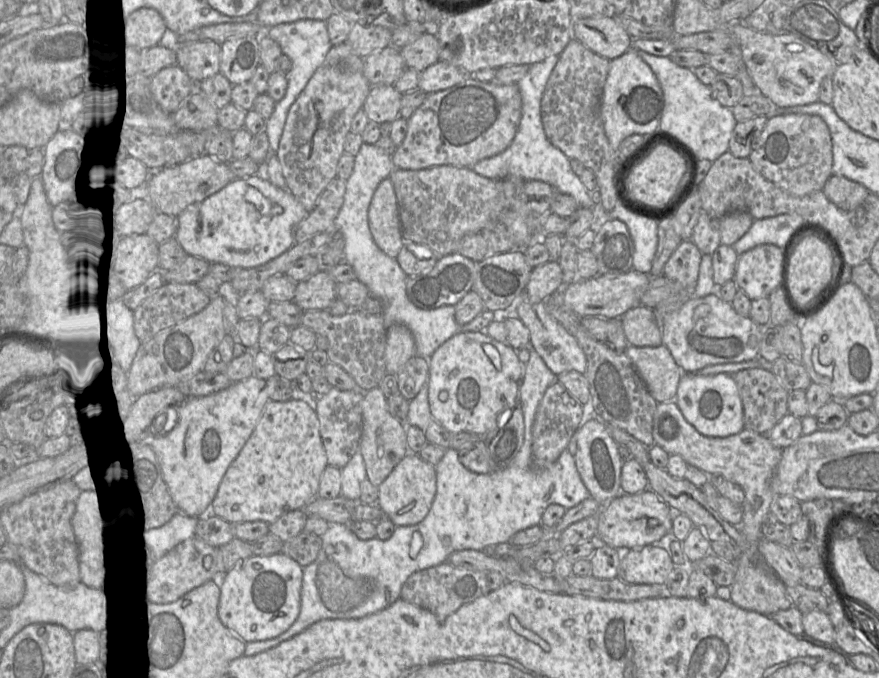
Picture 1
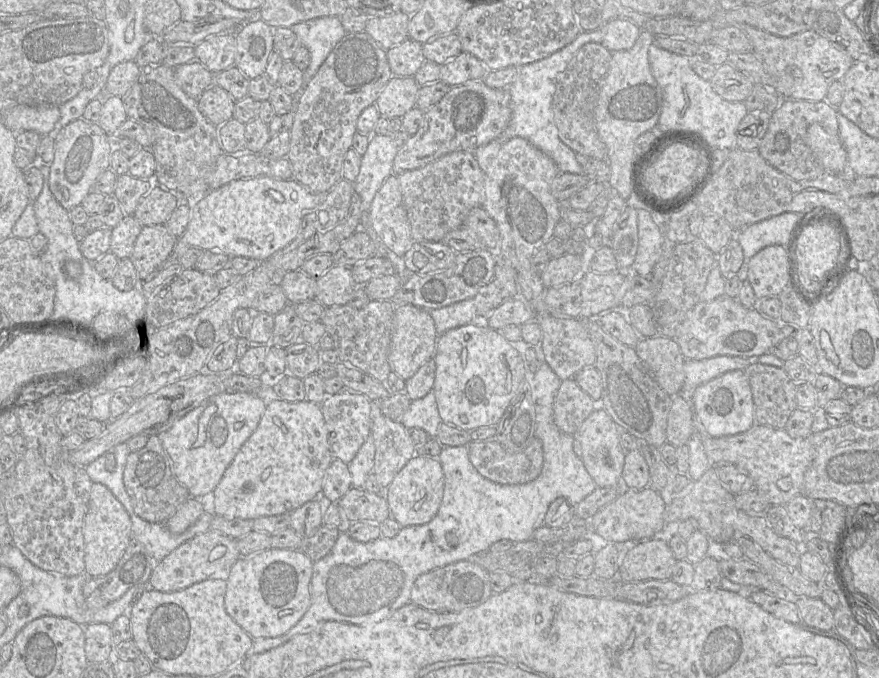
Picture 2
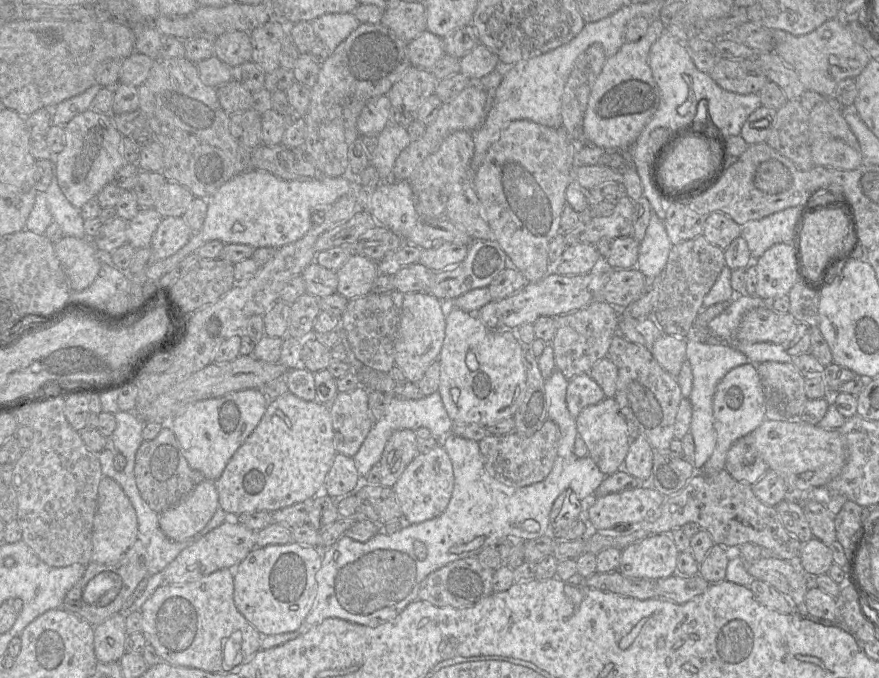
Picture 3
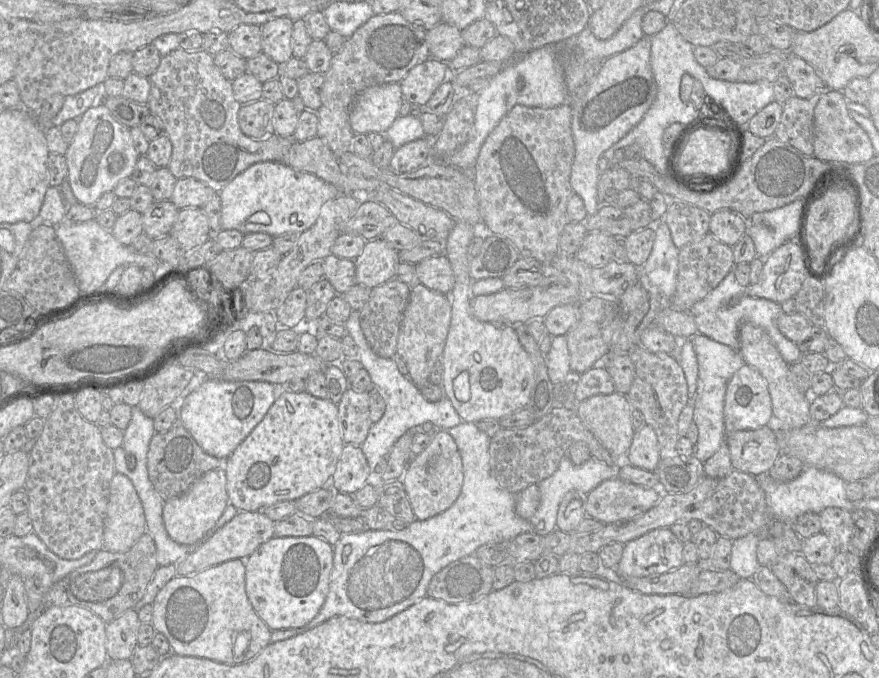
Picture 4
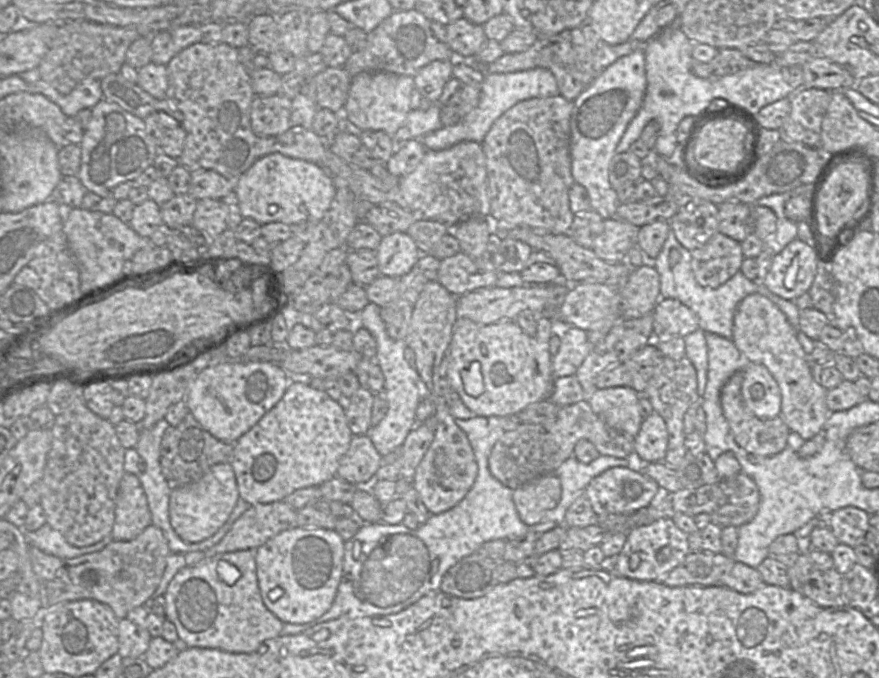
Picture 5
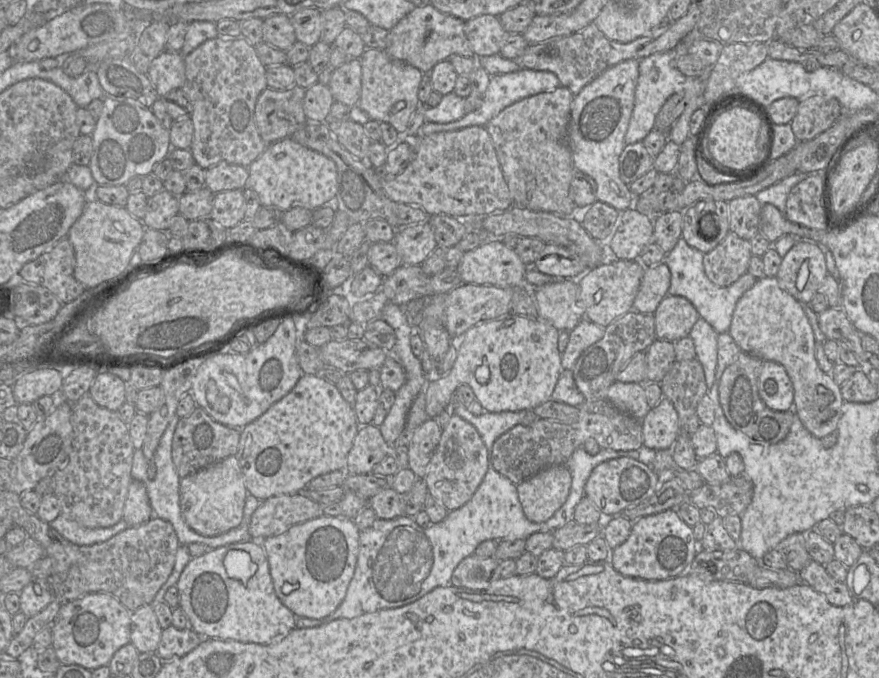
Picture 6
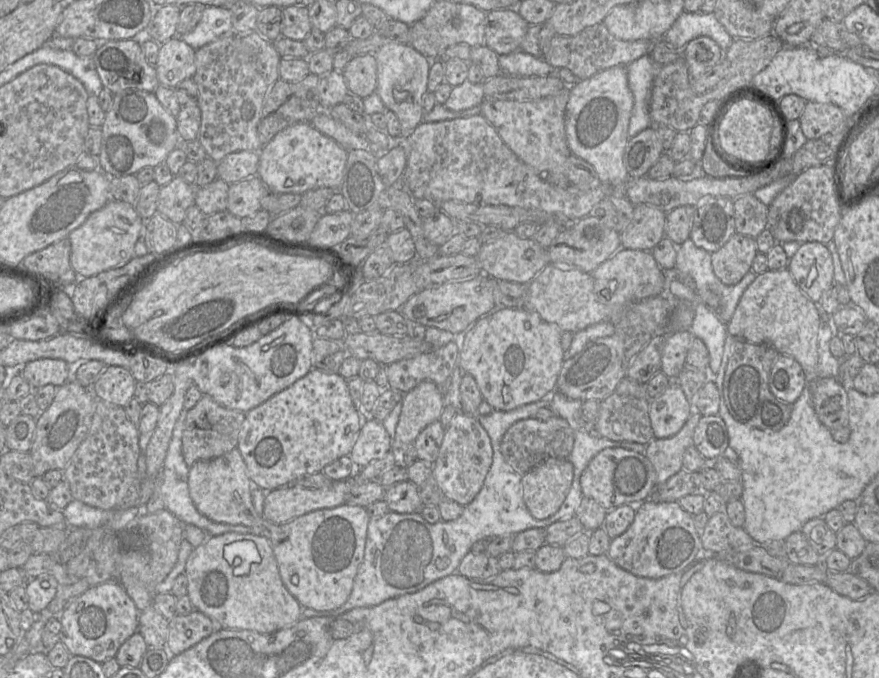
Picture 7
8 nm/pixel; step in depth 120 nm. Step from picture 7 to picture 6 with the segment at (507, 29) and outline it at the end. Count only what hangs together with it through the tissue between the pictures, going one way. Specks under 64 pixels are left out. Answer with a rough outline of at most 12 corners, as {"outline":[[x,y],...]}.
{"outline":[[490,14],[466,20],[474,57],[499,54],[510,35]]}

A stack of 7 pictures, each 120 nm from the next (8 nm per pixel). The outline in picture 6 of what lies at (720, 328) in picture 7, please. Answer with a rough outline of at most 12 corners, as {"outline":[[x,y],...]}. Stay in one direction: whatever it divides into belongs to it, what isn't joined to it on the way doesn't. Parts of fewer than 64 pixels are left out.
{"outline":[[699,317],[689,336],[708,389],[715,380],[718,332]]}

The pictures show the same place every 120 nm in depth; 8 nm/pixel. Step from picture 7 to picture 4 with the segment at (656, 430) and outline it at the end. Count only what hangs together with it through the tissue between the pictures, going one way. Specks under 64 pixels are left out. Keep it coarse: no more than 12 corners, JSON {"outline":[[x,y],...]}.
{"outline":[[654,429],[635,432],[627,452],[630,465],[654,471],[660,451]]}

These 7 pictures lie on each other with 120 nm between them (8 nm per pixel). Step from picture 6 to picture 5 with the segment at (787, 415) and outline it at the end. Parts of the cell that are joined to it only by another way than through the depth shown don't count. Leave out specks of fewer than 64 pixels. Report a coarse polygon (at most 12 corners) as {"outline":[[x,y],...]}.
{"outline":[[744,369],[721,390],[723,414],[739,446],[773,456],[791,430],[780,415],[761,419],[741,393]]}

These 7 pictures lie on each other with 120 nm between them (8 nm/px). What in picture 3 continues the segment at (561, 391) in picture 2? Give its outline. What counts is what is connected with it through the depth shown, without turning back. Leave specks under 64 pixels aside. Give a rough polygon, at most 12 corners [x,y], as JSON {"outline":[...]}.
{"outline":[[589,374],[568,382],[566,403],[574,418],[605,393]]}

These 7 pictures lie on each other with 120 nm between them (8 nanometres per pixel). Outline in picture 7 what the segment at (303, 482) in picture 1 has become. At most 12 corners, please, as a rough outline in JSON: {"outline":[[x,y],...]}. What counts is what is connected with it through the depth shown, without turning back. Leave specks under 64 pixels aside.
{"outline":[[312,368],[245,413],[237,449],[274,490],[350,455],[347,380]]}

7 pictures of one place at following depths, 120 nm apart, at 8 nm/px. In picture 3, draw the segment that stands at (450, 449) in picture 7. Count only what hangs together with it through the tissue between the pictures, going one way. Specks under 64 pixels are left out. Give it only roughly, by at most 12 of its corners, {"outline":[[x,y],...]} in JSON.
{"outline":[[439,444],[418,453],[392,488],[405,524],[443,513],[452,462]]}

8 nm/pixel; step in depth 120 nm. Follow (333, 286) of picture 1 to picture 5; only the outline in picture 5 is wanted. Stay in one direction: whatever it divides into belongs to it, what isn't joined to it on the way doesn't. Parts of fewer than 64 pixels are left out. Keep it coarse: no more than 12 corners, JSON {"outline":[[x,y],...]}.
{"outline":[[406,232],[383,236],[381,276],[409,273],[422,255]]}

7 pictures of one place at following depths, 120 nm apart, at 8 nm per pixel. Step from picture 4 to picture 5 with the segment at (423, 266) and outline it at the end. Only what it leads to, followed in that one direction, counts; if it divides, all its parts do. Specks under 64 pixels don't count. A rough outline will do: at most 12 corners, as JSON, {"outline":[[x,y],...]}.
{"outline":[[488,251],[440,260],[437,281],[459,297],[498,278]]}

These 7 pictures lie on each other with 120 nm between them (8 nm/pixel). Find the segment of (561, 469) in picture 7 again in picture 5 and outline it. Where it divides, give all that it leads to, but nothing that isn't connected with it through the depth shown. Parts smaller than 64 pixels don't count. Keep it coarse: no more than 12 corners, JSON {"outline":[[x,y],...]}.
{"outline":[[549,473],[514,489],[520,519],[535,525],[558,505]]}

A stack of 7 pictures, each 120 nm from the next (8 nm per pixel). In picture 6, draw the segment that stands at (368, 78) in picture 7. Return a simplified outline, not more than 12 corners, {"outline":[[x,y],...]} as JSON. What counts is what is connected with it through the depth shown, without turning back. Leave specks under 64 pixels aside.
{"outline":[[353,59],[332,72],[327,84],[335,102],[357,105],[362,68]]}

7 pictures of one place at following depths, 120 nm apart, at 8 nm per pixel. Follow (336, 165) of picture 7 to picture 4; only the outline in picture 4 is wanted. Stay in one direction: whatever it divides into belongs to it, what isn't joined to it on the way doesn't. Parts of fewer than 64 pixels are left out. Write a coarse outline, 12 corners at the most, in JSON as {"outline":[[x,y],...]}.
{"outline":[[282,161],[255,163],[219,193],[222,230],[304,232],[341,194],[375,200],[381,181],[344,193]]}

